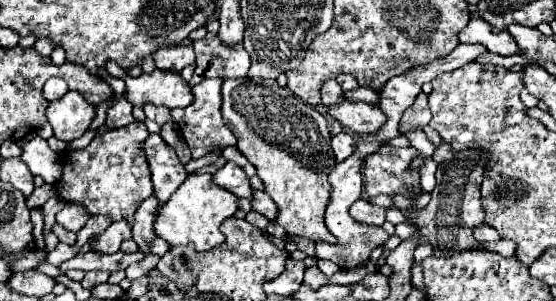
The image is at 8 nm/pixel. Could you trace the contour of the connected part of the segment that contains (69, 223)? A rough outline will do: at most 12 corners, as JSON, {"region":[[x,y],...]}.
{"region":[[67,204],[57,214],[57,224],[79,232],[89,214],[81,204]]}

